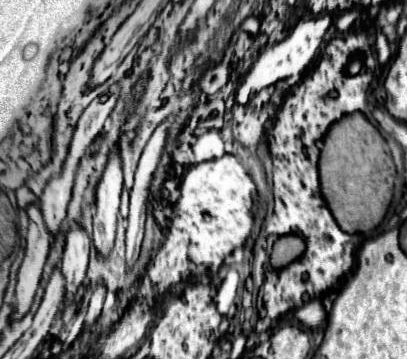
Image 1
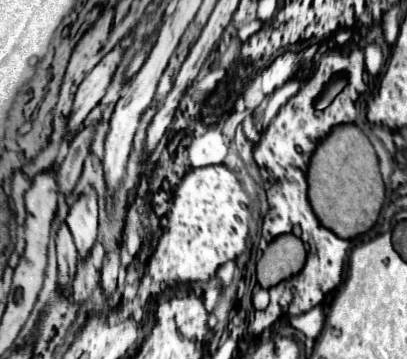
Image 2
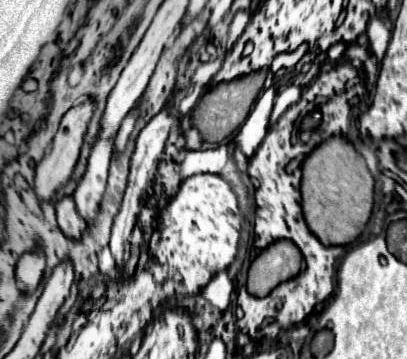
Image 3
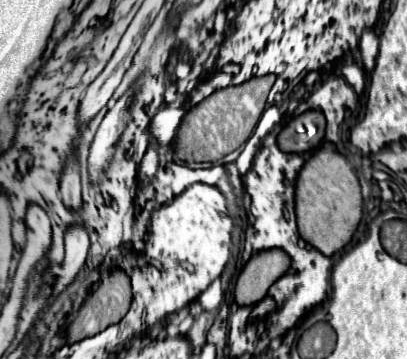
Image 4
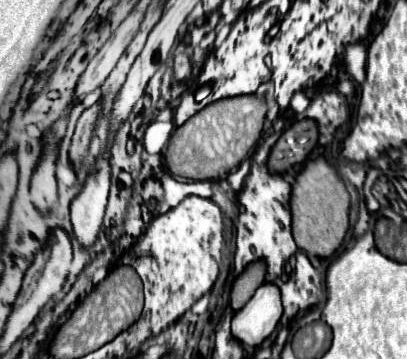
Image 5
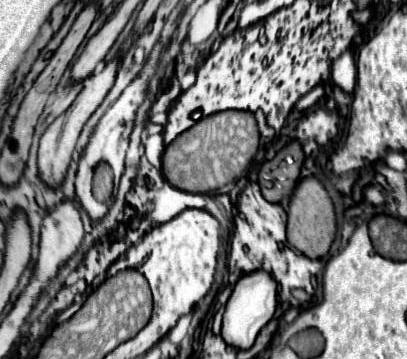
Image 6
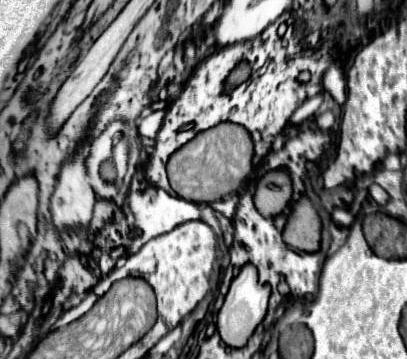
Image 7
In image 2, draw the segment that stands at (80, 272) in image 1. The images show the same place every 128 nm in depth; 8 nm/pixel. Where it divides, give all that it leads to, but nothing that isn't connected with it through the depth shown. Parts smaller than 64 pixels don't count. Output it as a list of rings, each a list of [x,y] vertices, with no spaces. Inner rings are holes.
[[[94,188],[74,202],[68,212],[66,224],[74,236],[78,256],[84,258],[94,246],[98,232],[98,194]]]

